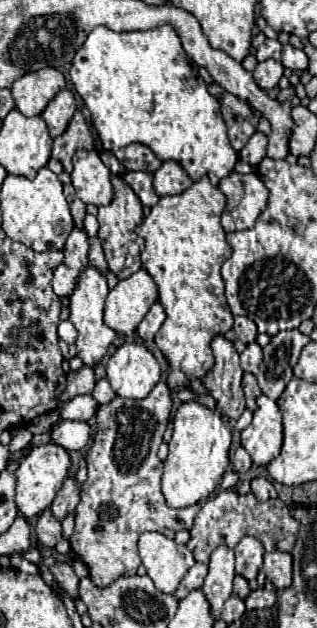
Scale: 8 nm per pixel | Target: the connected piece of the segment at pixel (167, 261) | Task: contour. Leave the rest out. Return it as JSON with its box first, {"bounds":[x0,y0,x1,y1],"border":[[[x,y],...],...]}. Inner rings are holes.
{"bounds":[135,177,233,391],"border":[[[201,177],[187,191],[161,197],[159,203],[151,209],[151,213],[143,219],[143,223],[135,227],[135,233],[145,239],[145,249],[141,251],[143,267],[155,279],[159,287],[159,301],[163,303],[167,313],[165,323],[155,335],[155,345],[169,363],[167,385],[171,387],[171,391],[181,391],[181,389],[193,391],[187,381],[201,379],[213,369],[215,359],[209,347],[211,339],[217,335],[225,335],[233,327],[233,315],[229,311],[223,277],[219,273],[221,265],[233,253],[233,249],[225,239],[225,231],[221,227],[221,213],[225,209],[225,203],[227,203],[225,195],[217,187],[213,187],[207,177]]]}

